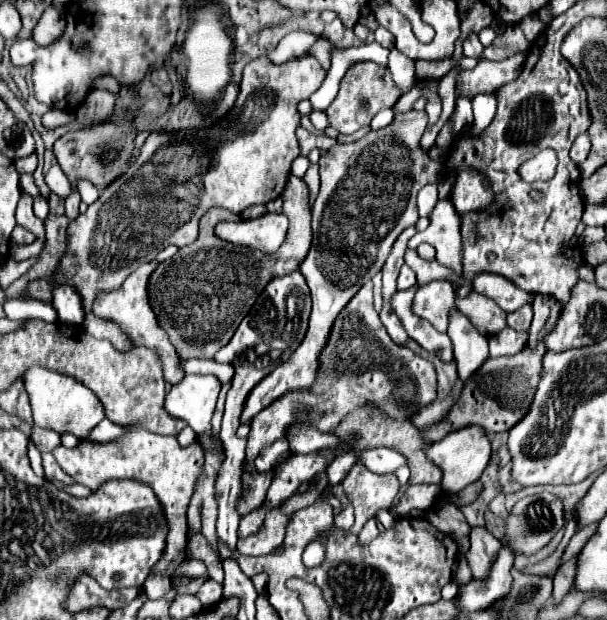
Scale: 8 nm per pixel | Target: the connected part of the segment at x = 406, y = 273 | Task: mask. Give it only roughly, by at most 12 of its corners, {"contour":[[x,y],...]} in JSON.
{"contour":[[409,265],[401,267],[397,287],[409,289],[417,281],[415,271]]}

